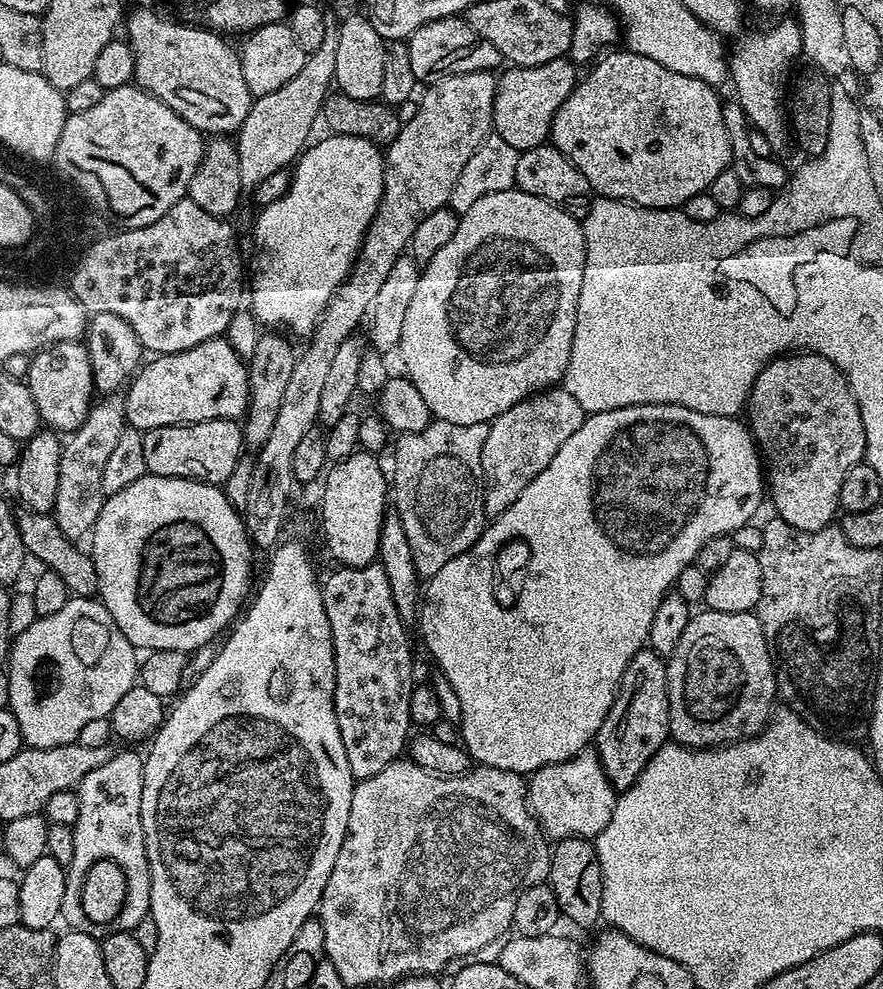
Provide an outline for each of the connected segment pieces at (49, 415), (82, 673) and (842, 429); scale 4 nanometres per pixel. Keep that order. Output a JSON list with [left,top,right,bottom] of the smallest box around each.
[[26,340,96,434],[6,595,138,748],[746,350,866,532]]

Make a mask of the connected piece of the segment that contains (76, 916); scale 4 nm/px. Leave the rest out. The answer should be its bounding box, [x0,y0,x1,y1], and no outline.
[60,750,150,937]

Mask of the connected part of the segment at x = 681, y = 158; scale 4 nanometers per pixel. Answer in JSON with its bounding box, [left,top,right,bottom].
[550,50,732,209]

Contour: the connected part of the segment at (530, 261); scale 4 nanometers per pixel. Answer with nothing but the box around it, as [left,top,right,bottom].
[398,187,584,424]

